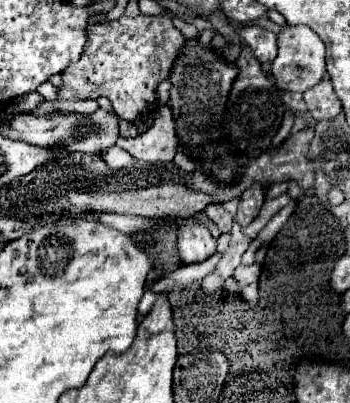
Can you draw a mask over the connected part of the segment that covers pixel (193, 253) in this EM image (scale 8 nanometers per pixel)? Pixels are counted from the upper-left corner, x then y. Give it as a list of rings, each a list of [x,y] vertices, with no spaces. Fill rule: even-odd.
[[[180,220],[178,232],[178,250],[184,264],[200,264],[216,252],[216,240],[210,230],[194,220]]]

